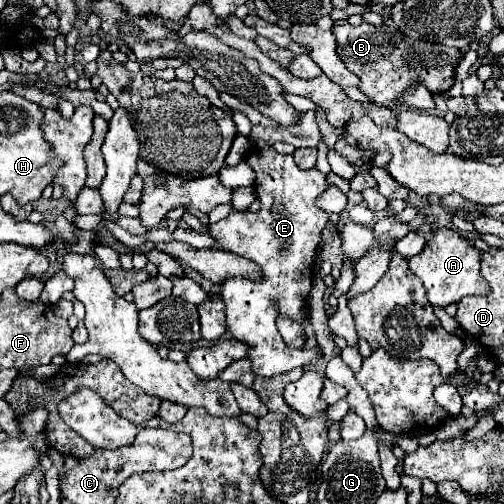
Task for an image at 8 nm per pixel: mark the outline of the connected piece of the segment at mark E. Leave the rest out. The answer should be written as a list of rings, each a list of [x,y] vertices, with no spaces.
[[[273,147],[265,149],[257,149],[250,152],[246,157],[247,163],[253,165],[257,179],[255,179],[255,191],[257,191],[257,199],[261,201],[261,211],[257,213],[231,213],[227,219],[213,223],[209,227],[209,233],[215,237],[215,245],[217,249],[225,249],[225,251],[233,251],[237,255],[249,257],[251,261],[255,261],[263,271],[265,277],[261,281],[249,281],[249,279],[229,279],[225,283],[221,283],[221,299],[225,303],[225,317],[227,317],[227,331],[241,343],[249,345],[249,353],[247,359],[253,365],[253,373],[255,375],[265,375],[265,377],[273,377],[279,373],[287,373],[293,367],[305,367],[313,357],[315,357],[315,349],[293,349],[289,347],[277,325],[275,319],[277,315],[287,315],[295,321],[303,321],[305,315],[305,303],[307,303],[307,295],[313,287],[313,263],[317,257],[317,249],[319,249],[319,241],[321,241],[321,231],[327,223],[327,213],[321,211],[315,205],[315,199],[329,187],[327,175],[323,175],[321,171],[313,169],[299,169],[293,160],[292,155],[284,155],[275,152]]]

